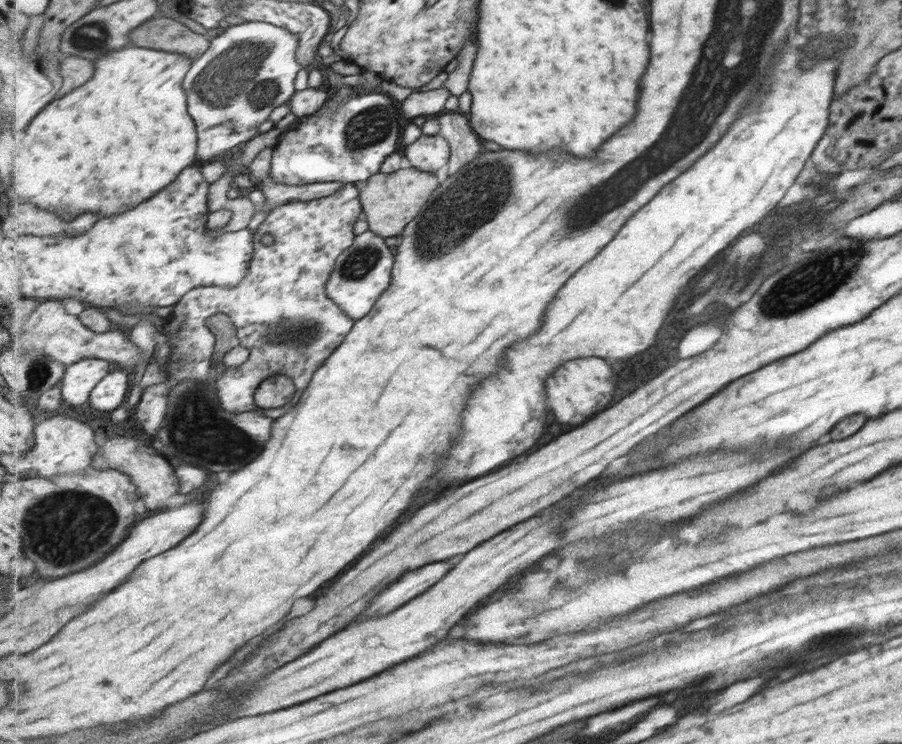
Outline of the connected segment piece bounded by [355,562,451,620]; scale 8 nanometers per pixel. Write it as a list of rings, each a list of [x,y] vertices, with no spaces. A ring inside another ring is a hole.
[[[439,562],[439,564],[429,564],[427,568],[419,568],[415,572],[407,572],[407,576],[403,576],[403,580],[397,580],[391,588],[387,588],[387,592],[381,592],[379,596],[375,596],[375,600],[371,600],[371,606],[363,610],[363,614],[359,614],[355,620],[381,616],[397,610],[399,606],[421,596],[427,588],[437,584],[449,570],[451,570],[449,564]]]

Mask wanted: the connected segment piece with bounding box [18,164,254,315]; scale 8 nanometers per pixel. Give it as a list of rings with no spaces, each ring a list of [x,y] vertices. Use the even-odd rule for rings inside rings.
[[[199,164],[186,168],[185,171],[179,175],[179,180],[175,180],[175,184],[169,184],[167,188],[163,188],[163,192],[155,194],[151,200],[143,202],[141,206],[137,206],[135,210],[129,210],[125,214],[117,214],[117,216],[111,216],[111,218],[103,218],[101,224],[95,224],[91,230],[87,232],[79,233],[77,235],[59,235],[59,236],[35,236],[26,235],[25,233],[18,231],[20,236],[20,246],[25,246],[25,255],[31,260],[29,262],[29,272],[27,272],[27,278],[23,276],[23,286],[25,286],[25,296],[31,296],[33,294],[33,288],[35,292],[43,292],[46,299],[60,300],[62,298],[75,298],[79,301],[90,302],[97,307],[107,308],[108,306],[117,308],[122,314],[130,314],[130,311],[125,308],[125,303],[129,302],[132,306],[154,306],[154,307],[164,307],[164,306],[174,306],[176,305],[190,290],[199,287],[229,287],[235,288],[239,287],[242,280],[247,276],[248,270],[250,269],[250,264],[252,263],[252,258],[254,257],[254,232],[251,229],[241,228],[237,232],[225,232],[215,238],[209,235],[207,214],[209,214],[209,208],[207,208],[207,194],[209,193],[209,186],[211,182],[206,179],[206,176],[202,173],[201,166]],[[177,272],[187,272],[189,280],[173,280],[173,276]]]

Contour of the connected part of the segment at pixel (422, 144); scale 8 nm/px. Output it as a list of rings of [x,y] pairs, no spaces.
[[[439,135],[421,136],[419,140],[404,148],[407,166],[413,166],[427,172],[437,172],[449,164],[451,147],[449,141]]]

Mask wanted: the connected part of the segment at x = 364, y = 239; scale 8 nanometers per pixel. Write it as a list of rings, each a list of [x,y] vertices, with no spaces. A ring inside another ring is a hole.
[[[370,229],[358,234],[355,248],[348,248],[338,258],[335,270],[326,286],[326,293],[356,322],[369,315],[382,294],[393,282],[395,256],[385,238]]]

